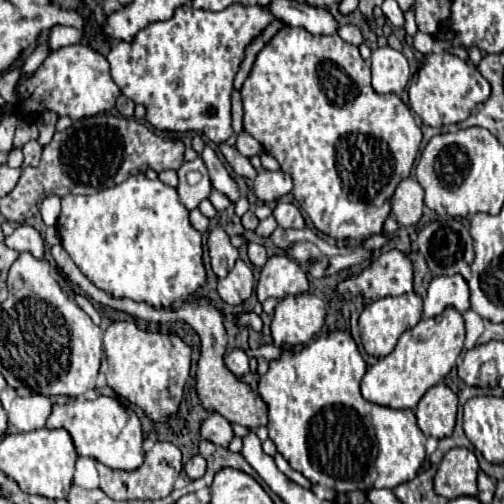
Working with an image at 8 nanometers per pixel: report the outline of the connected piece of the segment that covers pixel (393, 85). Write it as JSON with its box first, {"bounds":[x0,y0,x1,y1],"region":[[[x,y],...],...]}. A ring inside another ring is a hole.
{"bounds":[371,46,409,94],"region":[[[389,46],[377,48],[371,54],[371,86],[377,94],[401,94],[409,80],[409,64],[407,58]]]}

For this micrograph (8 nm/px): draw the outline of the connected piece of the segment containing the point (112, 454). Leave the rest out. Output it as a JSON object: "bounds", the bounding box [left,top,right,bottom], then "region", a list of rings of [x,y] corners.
{"bounds":[47,396,143,470],"region":[[[97,396],[95,400],[71,400],[67,404],[53,404],[53,410],[47,418],[47,428],[65,428],[75,444],[75,450],[79,456],[91,456],[99,460],[101,464],[117,470],[135,470],[143,462],[143,432],[141,432],[141,422],[137,414],[123,406],[117,398],[109,396]]]}

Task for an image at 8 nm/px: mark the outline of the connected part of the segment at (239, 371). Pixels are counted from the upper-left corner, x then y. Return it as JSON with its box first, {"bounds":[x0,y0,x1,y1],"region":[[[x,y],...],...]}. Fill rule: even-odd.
{"bounds":[225,348,249,378],"region":[[[235,348],[231,354],[225,356],[225,366],[227,366],[237,378],[241,378],[243,374],[249,372],[249,356],[247,356],[241,348]]]}

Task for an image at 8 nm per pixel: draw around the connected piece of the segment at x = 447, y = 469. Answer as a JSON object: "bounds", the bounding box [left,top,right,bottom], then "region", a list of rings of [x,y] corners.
{"bounds":[435,448,477,500],"region":[[[453,448],[445,454],[435,474],[435,492],[449,500],[477,496],[477,456],[467,448]]]}

